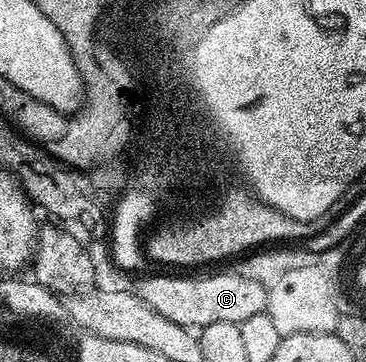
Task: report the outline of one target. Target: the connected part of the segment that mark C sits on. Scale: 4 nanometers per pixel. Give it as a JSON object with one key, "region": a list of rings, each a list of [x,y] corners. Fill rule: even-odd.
{"region":[[[226,272],[202,278],[170,277],[162,274],[146,276],[148,275],[135,281],[134,292],[156,312],[162,313],[162,316],[180,326],[199,328],[219,321],[240,324],[242,320],[265,313],[267,309],[267,287],[240,272],[239,274]]]}

